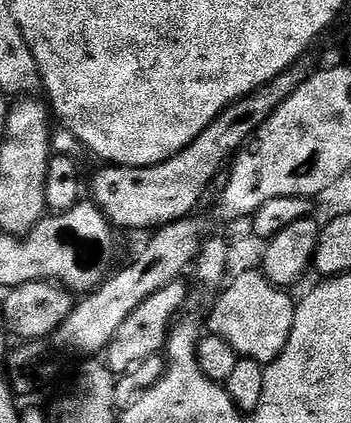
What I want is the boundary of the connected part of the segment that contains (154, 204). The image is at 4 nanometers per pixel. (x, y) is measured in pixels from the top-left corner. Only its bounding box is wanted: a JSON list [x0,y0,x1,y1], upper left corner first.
[91,60,314,232]

